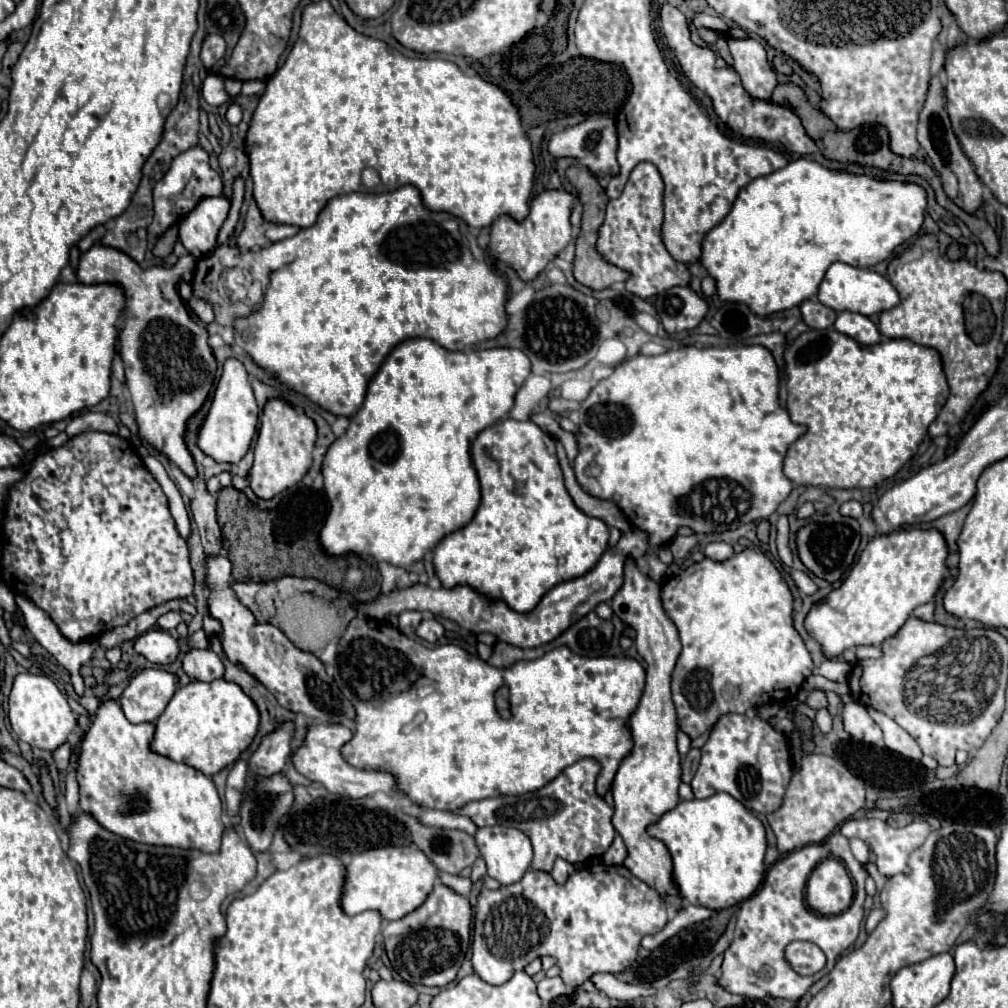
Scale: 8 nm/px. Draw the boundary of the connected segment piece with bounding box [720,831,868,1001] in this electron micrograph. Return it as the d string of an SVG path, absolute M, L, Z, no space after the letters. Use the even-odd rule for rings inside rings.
M838 831L834 835L830 835L822 845L806 845L806 847L798 849L796 853L790 853L790 855L782 857L780 861L776 861L770 867L770 871L764 879L764 885L752 897L748 897L736 913L734 945L730 945L728 951L724 953L720 985L724 985L728 991L738 993L738 995L756 997L756 993L762 991L760 995L798 1001L808 991L808 987L814 985L824 975L828 975L834 969L836 959L848 947L854 945L862 919L864 919L864 899L866 899L864 881L866 881L866 877L868 877L866 865L858 863L858 859L850 851L848 839L844 835L840 835ZM826 857L836 857L846 863L846 869L854 881L856 895L854 895L854 903L844 913L832 915L832 917L818 917L818 913L814 913L806 905L804 889L806 889L806 879L810 877L812 869ZM798 939L818 943L818 947L828 957L828 965L820 973L816 973L816 977L798 975L790 967L790 963L784 959L784 949L788 947L788 943L798 941Z

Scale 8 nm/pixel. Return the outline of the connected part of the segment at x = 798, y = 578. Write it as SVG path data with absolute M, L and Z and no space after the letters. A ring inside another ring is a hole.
M792 571L792 579L794 579L794 583L798 585L798 589L804 595L814 595L818 591L818 587L814 585L814 581L804 571Z

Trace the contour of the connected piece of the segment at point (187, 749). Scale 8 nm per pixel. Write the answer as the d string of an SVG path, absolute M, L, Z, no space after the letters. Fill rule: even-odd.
M214 679L210 683L190 681L174 693L166 711L158 717L152 749L204 775L214 775L236 763L240 753L250 747L258 733L258 723L256 703L236 683L226 679Z

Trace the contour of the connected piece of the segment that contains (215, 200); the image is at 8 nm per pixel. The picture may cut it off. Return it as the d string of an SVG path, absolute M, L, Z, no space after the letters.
M206 197L190 215L180 221L180 241L196 259L216 249L216 235L226 221L230 201L226 197Z

